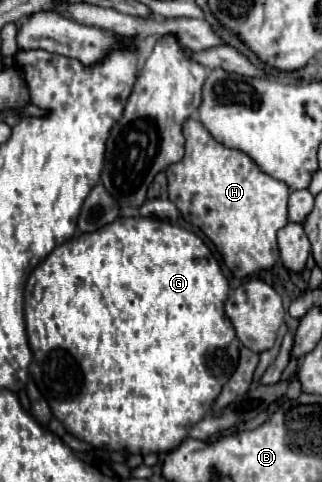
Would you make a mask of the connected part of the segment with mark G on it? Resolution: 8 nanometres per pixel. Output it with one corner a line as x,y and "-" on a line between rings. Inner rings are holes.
120,217
120,219
112,221
112,225
104,225
104,229
96,229
96,233
82,233
82,235
78,235
78,237
66,241
64,245
58,245
58,247
30,273
30,277
28,277
28,281
26,281
26,289
24,289
24,319
26,319
28,343
30,343
32,359
34,359
34,363
30,363
30,375
32,375
34,383
38,385
40,393
44,395
44,399
48,401
48,405
50,405
54,417
56,417
56,419
66,427
66,431
70,431
74,437
84,439
86,443
90,443
90,445
94,445
94,447
98,447
98,449
110,449
110,451
120,451
120,453
142,453
142,455
146,455
146,453
168,453
168,451
176,449
176,447
188,437
192,425
196,425
196,423
210,411
210,407
212,407
214,399
218,397
220,389
224,387
224,383
230,379
230,375
234,373
234,369
236,369
236,365
238,365
238,339
236,339
236,333
234,333
234,329
232,329
232,323
228,321
228,317
226,317
226,313
224,313
224,301
226,301
226,297
228,297
228,281
226,281
226,277
222,275
216,257
210,253
210,249
204,245
204,241
202,241
196,233
192,233
192,231
188,231
188,229
178,224
162,220
156,221
156,219
148,219
148,217

